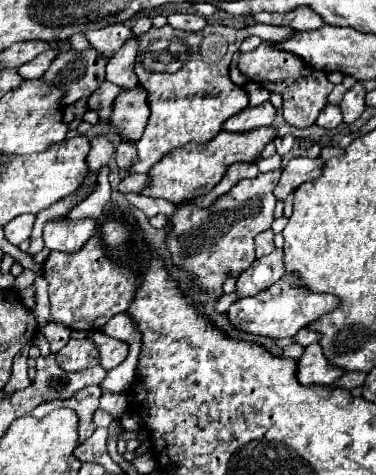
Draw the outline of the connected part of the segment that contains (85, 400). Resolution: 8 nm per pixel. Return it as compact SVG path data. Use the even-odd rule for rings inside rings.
M90 385L90 387L86 387L86 389L80 389L76 395L68 397L68 399L46 401L46 403L38 405L30 415L36 417L36 419L42 419L42 417L46 417L50 411L60 409L60 407L74 409L76 415L78 415L78 443L84 443L84 441L94 433L94 429L96 429L92 417L94 417L94 411L100 407L100 403L98 403L100 395L102 395L100 387Z

